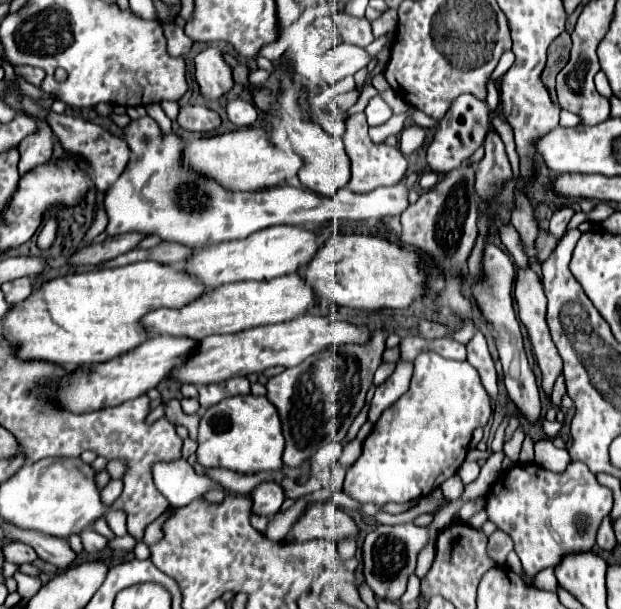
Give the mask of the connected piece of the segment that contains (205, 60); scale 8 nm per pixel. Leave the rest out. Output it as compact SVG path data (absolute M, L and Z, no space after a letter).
M214 46L202 50L196 56L194 76L200 86L200 94L206 100L218 100L218 98L226 96L234 86L230 66L224 62L222 52Z

